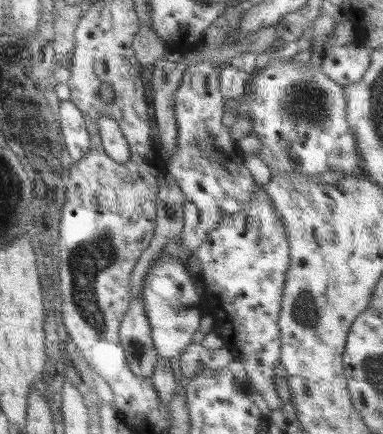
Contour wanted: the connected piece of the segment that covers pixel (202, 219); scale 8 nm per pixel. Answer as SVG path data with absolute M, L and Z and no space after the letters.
M207 62L196 63L184 71L183 81L173 96L174 114L178 125L177 149L166 161L166 167L184 194L184 226L180 235L190 253L205 241L208 232L212 232L224 216L237 213L245 207L245 204L248 204L249 200L252 200L253 188L256 184L252 174L246 168L238 145L230 140L228 128L222 125L225 104L219 86L218 68Z

